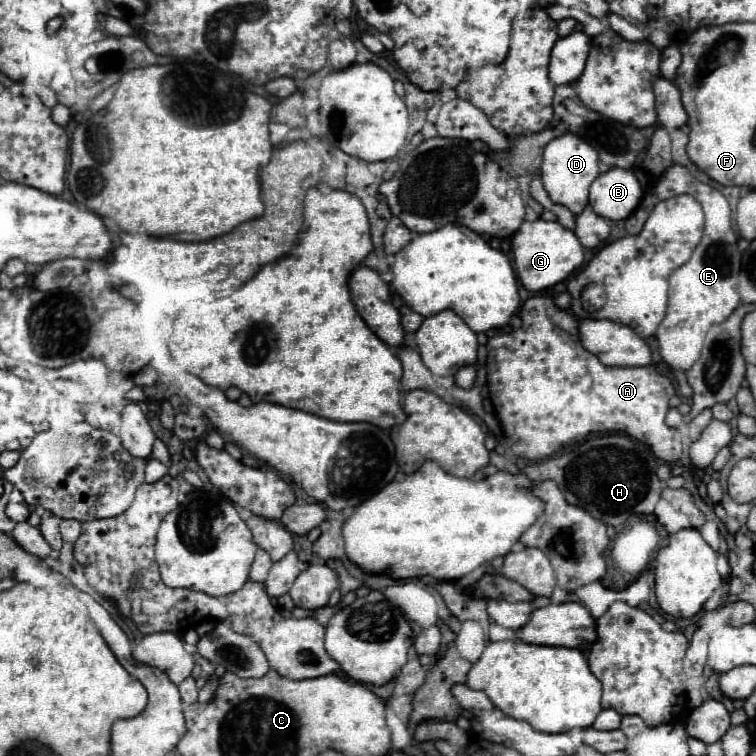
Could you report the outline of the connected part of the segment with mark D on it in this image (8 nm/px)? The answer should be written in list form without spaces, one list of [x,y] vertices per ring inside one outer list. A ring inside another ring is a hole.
[[[563,134],[553,138],[547,146],[545,146],[545,154],[543,154],[543,162],[541,162],[541,180],[543,186],[549,194],[549,198],[553,202],[559,202],[563,206],[567,206],[573,214],[581,212],[587,206],[587,194],[589,194],[589,186],[591,182],[599,176],[599,156],[597,150],[593,146],[589,146],[583,138],[579,138],[577,134]]]

